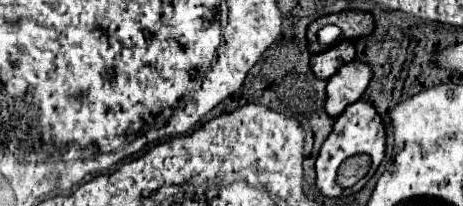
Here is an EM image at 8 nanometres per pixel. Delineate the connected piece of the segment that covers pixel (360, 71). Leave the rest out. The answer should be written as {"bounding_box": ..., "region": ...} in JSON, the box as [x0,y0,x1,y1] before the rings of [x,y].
{"bounding_box":[326,61,372,117],"region":[[[352,61],[344,65],[328,81],[326,113],[332,117],[338,117],[350,103],[362,99],[370,79],[372,79],[372,69],[366,63]]]}

